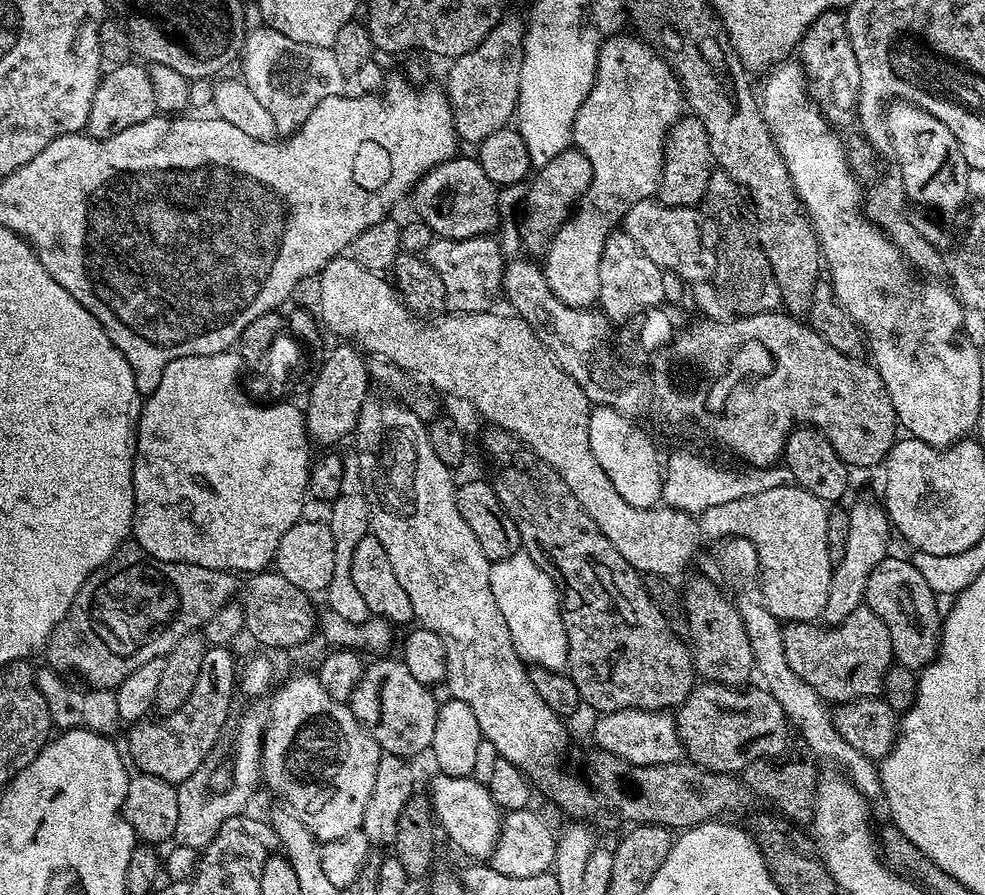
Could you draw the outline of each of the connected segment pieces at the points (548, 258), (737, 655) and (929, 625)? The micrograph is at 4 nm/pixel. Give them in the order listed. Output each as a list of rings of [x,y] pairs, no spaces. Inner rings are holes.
[[[577,204],[572,215],[565,220],[548,244],[548,250],[542,256],[544,277],[550,290],[554,290],[554,294],[562,298],[566,306],[592,308],[599,301],[598,270],[609,231],[610,221],[605,218],[604,212],[592,212],[592,208]]]
[[[692,576],[682,584],[682,595],[684,598],[684,609],[686,618],[690,622],[690,630],[687,639],[690,641],[692,662],[697,673],[700,672],[705,681],[714,684],[731,684],[733,686],[744,686],[754,676],[754,665],[756,659],[752,653],[752,638],[746,634],[744,620],[740,617],[740,609],[735,603],[728,601],[728,596],[708,576]]]
[[[885,558],[874,566],[866,582],[864,604],[882,618],[892,639],[892,655],[895,663],[913,670],[923,670],[936,659],[940,650],[942,631],[942,608],[936,605],[938,596],[932,592],[926,580],[908,558],[893,560]]]

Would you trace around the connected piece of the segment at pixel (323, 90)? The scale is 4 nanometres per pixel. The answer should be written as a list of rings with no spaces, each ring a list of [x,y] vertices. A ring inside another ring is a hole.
[[[267,26],[251,29],[247,33],[242,49],[243,60],[242,79],[245,84],[250,86],[250,90],[254,90],[254,94],[258,98],[258,102],[262,102],[262,106],[272,108],[275,100],[284,100],[285,108],[276,116],[276,131],[280,134],[291,134],[297,131],[304,125],[306,118],[310,118],[310,114],[314,110],[314,106],[318,106],[318,102],[345,91],[346,79],[341,70],[338,70],[337,59],[334,58],[331,48],[296,42],[279,33],[278,30]]]

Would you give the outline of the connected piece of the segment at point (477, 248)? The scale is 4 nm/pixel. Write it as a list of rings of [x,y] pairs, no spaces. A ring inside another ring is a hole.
[[[488,234],[465,240],[436,238],[428,247],[426,259],[438,278],[442,278],[444,298],[453,313],[489,311],[493,307],[492,299],[501,295],[506,256],[492,239]]]

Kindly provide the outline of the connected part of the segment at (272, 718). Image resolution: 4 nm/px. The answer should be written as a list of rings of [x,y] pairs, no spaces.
[[[319,675],[292,676],[273,694],[263,729],[260,771],[266,788],[268,784],[270,791],[284,799],[281,801],[296,813],[317,841],[342,838],[357,831],[363,822],[371,791],[375,789],[375,771],[382,753],[354,718],[351,707],[343,700],[330,698],[330,694],[322,690]]]

